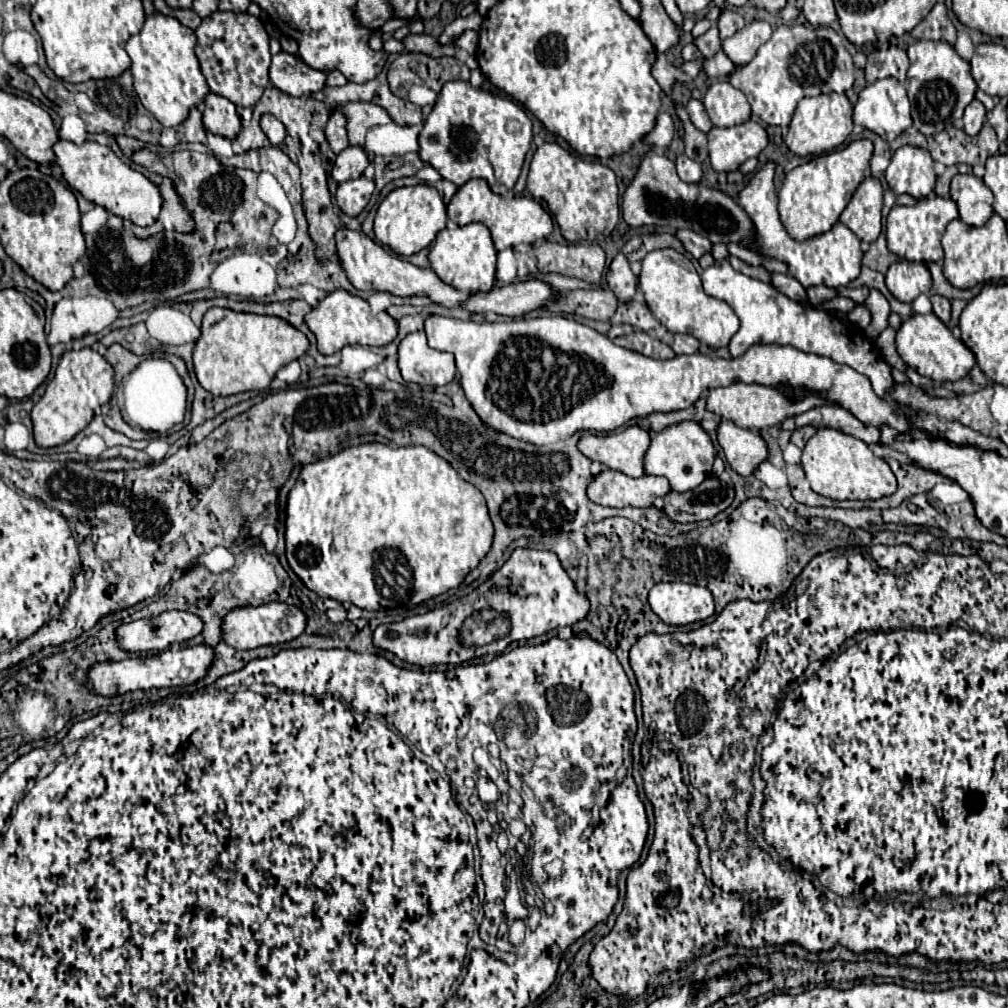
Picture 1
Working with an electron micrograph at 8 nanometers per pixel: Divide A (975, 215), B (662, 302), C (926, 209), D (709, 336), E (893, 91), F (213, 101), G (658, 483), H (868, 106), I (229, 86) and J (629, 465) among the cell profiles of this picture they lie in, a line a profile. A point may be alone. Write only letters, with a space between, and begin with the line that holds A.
A
B D
C
E H
F
G
I
J

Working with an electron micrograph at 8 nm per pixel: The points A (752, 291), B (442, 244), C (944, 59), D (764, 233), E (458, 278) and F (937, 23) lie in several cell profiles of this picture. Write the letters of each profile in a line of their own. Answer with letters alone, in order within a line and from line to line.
A
B E
C
D
F

